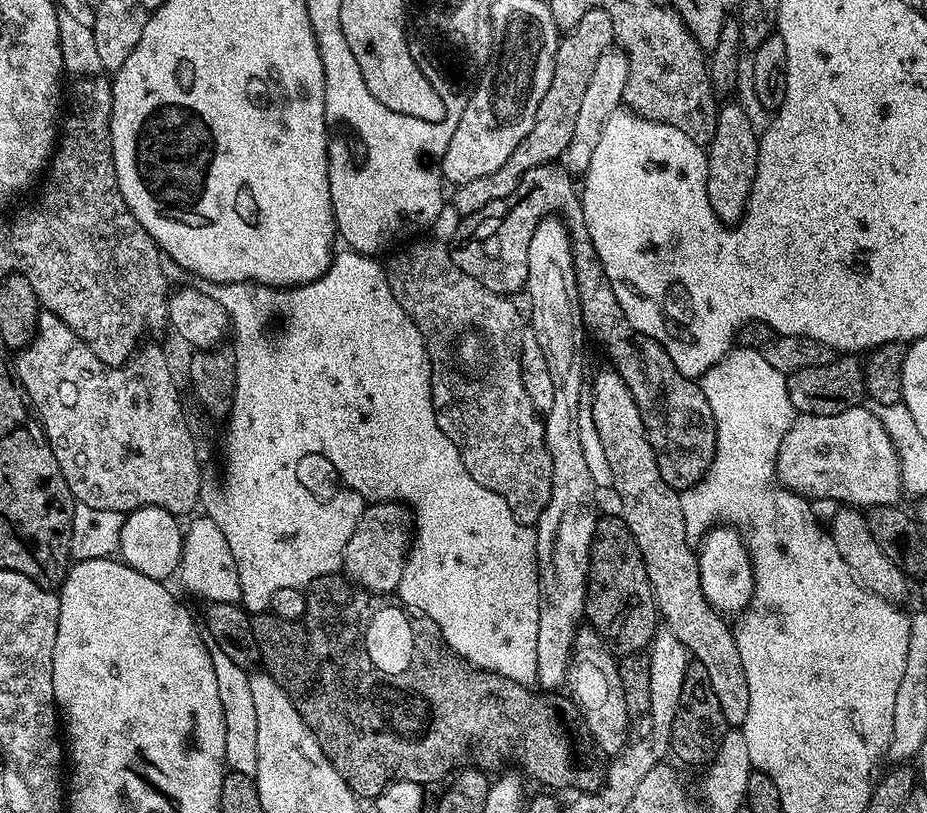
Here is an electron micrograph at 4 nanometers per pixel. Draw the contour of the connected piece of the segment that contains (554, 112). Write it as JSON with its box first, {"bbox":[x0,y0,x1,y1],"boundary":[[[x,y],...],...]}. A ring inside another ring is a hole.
{"bbox":[450,8,613,218],"boundary":[[[591,8],[588,13],[583,14],[582,20],[577,25],[561,35],[560,45],[556,51],[554,78],[550,78],[550,86],[546,90],[542,102],[538,102],[538,114],[534,114],[534,126],[530,126],[530,134],[526,134],[526,138],[522,138],[522,142],[518,142],[514,154],[510,154],[510,158],[506,162],[506,166],[494,170],[494,174],[490,174],[486,178],[474,178],[474,182],[455,185],[453,192],[456,193],[453,196],[451,193],[450,204],[461,218],[470,218],[475,212],[482,210],[482,206],[490,206],[490,202],[498,202],[502,198],[514,194],[514,190],[518,186],[518,182],[522,182],[522,174],[526,174],[526,170],[534,170],[534,166],[550,164],[563,157],[566,146],[570,146],[570,138],[574,138],[574,121],[578,119],[578,110],[582,107],[582,98],[586,95],[590,74],[594,74],[594,66],[598,66],[598,58],[602,58],[602,54],[609,51],[613,44],[610,14],[606,14],[602,8]]]}

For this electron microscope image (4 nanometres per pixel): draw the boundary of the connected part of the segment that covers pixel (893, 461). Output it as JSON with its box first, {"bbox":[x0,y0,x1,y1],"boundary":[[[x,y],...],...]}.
{"bbox":[774,406,905,510],"boundary":[[[857,406],[842,410],[842,414],[829,416],[797,415],[792,428],[784,435],[780,449],[774,461],[776,472],[780,475],[779,483],[785,488],[799,492],[805,498],[830,498],[840,506],[851,506],[861,510],[882,506],[883,504],[899,505],[900,491],[905,487],[900,477],[900,459],[896,453],[890,434],[882,426],[871,407]]]}

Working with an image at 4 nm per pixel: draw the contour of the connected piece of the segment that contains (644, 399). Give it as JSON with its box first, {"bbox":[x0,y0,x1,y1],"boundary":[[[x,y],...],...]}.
{"bbox":[584,291,716,492],"boundary":[[[612,291],[604,292],[604,312],[585,311],[584,327],[590,333],[591,339],[593,336],[608,351],[608,356],[612,359],[609,360],[611,367],[615,368],[622,382],[626,382],[630,394],[634,394],[634,402],[642,414],[647,438],[654,450],[663,481],[676,491],[686,492],[707,475],[709,466],[716,460],[716,423],[710,410],[710,402],[706,402],[706,394],[702,394],[699,383],[693,377],[680,373],[678,366],[674,366],[670,354],[666,354],[661,344],[630,326]]]}

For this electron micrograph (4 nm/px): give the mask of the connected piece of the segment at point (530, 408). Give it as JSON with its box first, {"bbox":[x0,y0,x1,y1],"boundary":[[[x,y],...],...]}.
{"bbox":[386,240,552,526],"boundary":[[[419,240],[412,242],[417,242],[417,244],[409,243],[404,246],[409,246],[409,248],[401,247],[396,250],[401,250],[401,252],[393,251],[391,253],[391,255],[393,254],[392,261],[386,264],[386,279],[398,306],[402,306],[402,310],[406,310],[406,314],[412,319],[414,326],[418,326],[424,339],[424,345],[428,351],[428,361],[432,364],[432,405],[436,407],[438,426],[442,426],[442,434],[446,434],[446,438],[450,438],[450,442],[454,442],[454,446],[458,446],[458,454],[462,454],[462,462],[466,466],[466,470],[470,470],[470,478],[474,478],[474,482],[478,482],[478,486],[486,486],[486,490],[494,490],[494,494],[502,497],[506,506],[510,506],[510,510],[518,522],[529,526],[535,525],[536,521],[540,519],[542,510],[546,510],[546,502],[550,502],[552,463],[550,462],[550,454],[546,450],[544,421],[541,413],[537,412],[530,394],[526,394],[526,386],[522,386],[520,359],[522,358],[522,338],[526,334],[525,317],[524,320],[520,317],[520,312],[516,309],[515,302],[512,301],[515,299],[494,290],[486,290],[486,286],[482,286],[482,282],[478,282],[478,278],[470,278],[470,274],[466,274],[466,270],[462,270],[462,266],[458,266],[454,262],[447,243],[444,245],[435,244],[432,240]]]}

